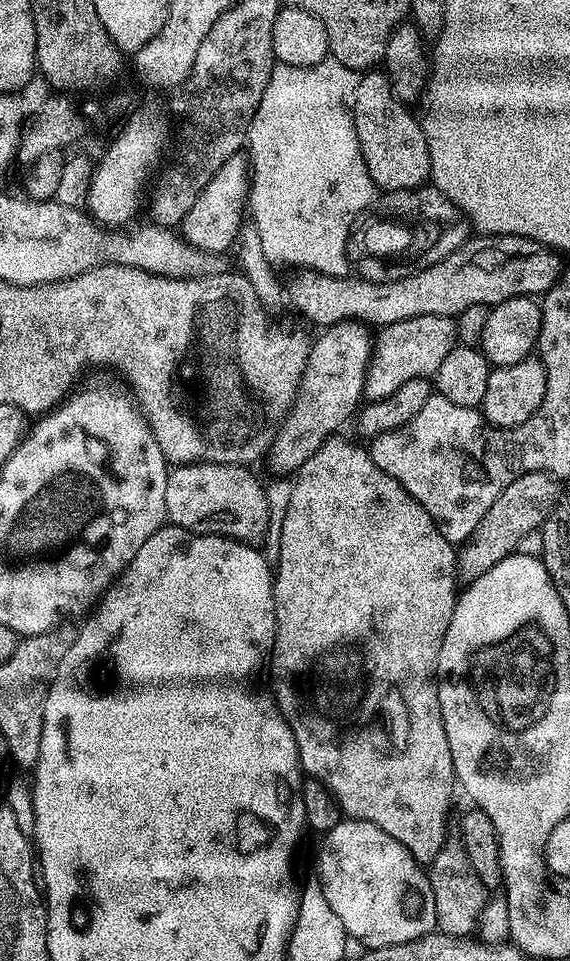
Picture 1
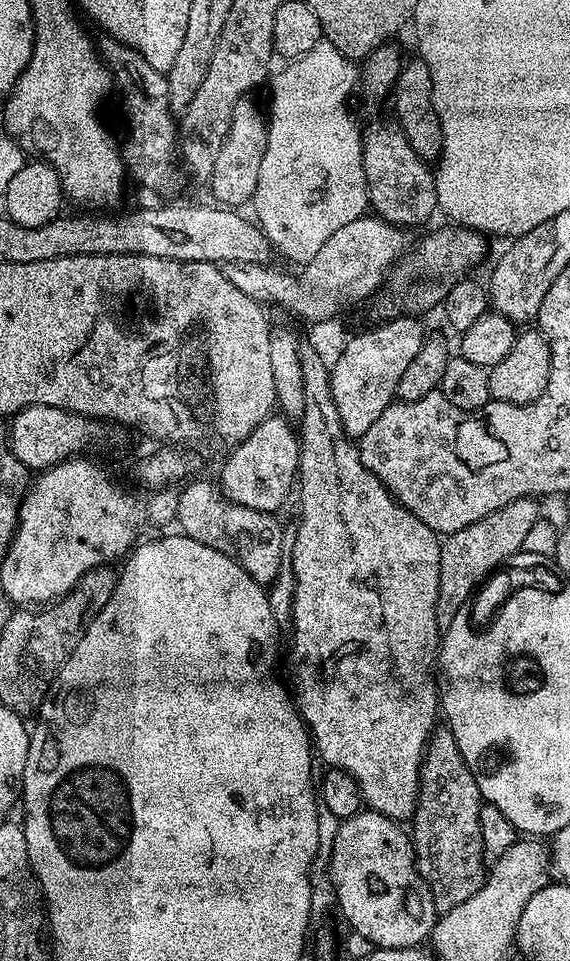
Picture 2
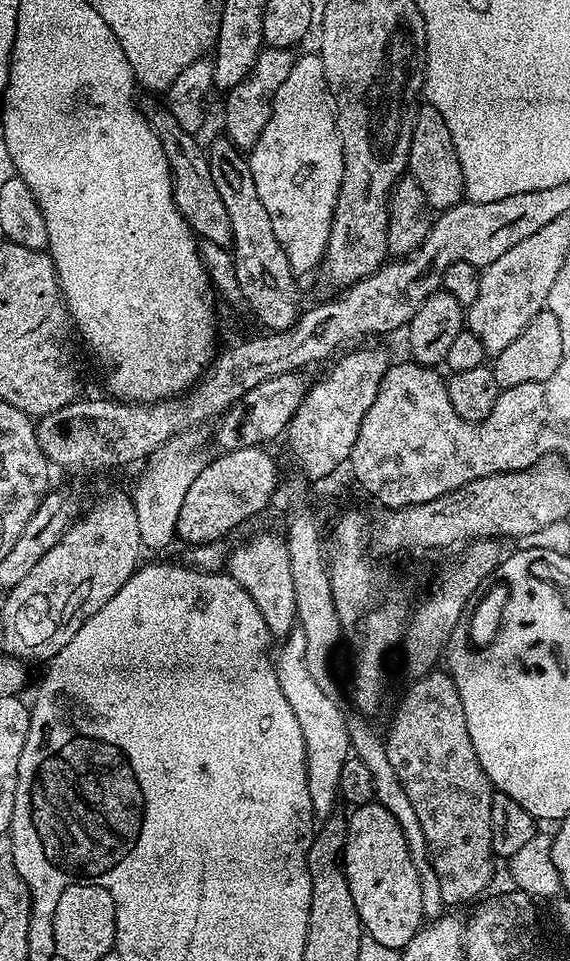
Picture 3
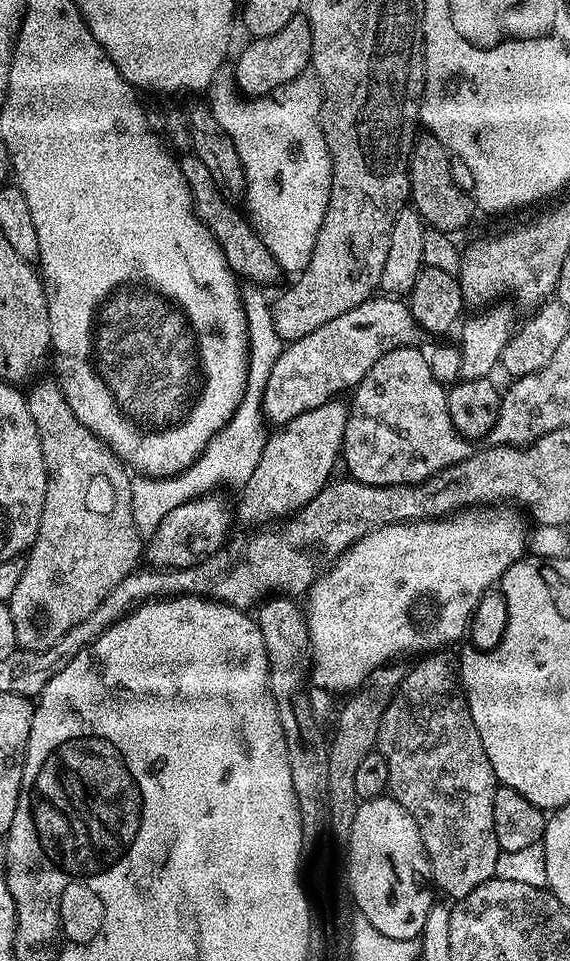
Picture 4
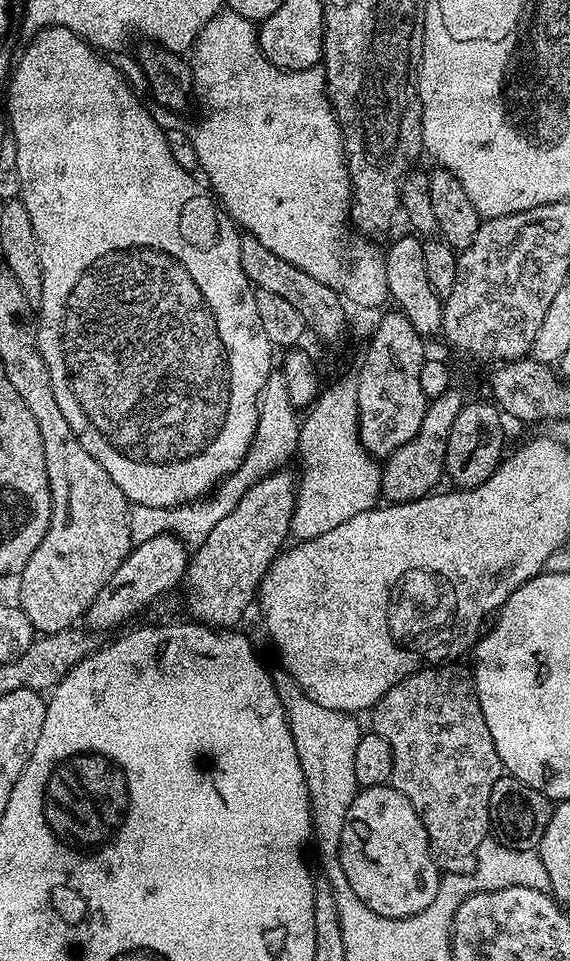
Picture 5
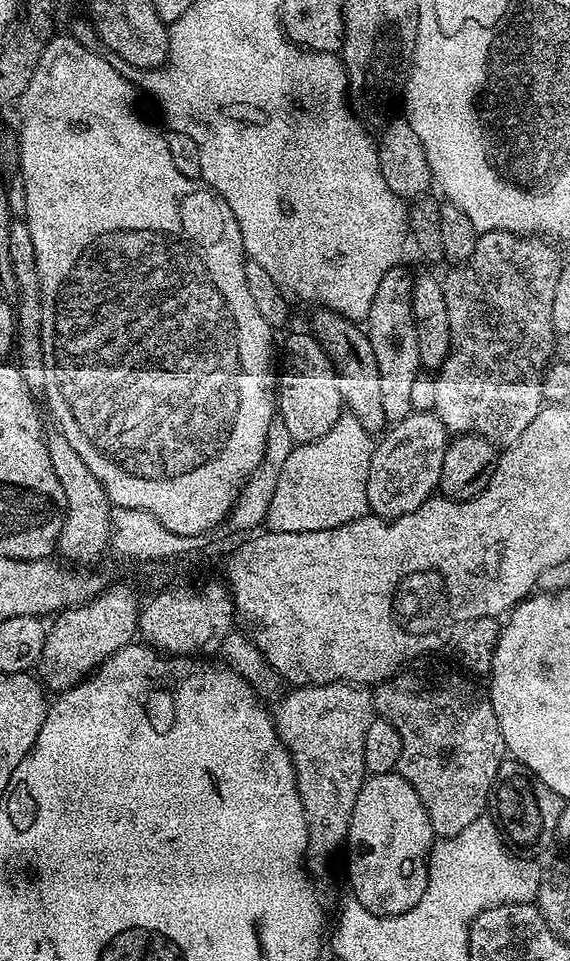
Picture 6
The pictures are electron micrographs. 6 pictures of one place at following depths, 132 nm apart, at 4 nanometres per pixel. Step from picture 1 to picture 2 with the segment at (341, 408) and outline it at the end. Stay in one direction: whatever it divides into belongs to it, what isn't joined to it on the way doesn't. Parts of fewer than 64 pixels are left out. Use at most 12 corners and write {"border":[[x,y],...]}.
{"border":[[267,416],[220,468],[225,500],[279,513],[300,471],[291,419]]}

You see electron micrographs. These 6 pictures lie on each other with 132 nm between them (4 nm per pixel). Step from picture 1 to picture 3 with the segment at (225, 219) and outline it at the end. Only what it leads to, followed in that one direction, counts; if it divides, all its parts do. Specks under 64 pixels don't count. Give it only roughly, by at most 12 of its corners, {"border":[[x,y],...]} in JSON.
{"border":[[265,47],[227,89],[224,128],[241,150],[253,148],[290,78],[293,53]]}

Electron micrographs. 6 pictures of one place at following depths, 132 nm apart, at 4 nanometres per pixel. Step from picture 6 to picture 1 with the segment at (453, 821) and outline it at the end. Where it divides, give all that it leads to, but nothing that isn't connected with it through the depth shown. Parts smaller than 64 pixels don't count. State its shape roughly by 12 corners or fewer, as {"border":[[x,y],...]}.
{"border":[[464,845],[427,865],[436,928],[471,937],[490,899]]}

